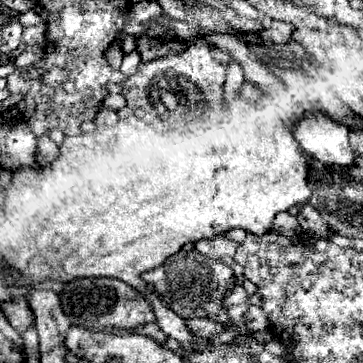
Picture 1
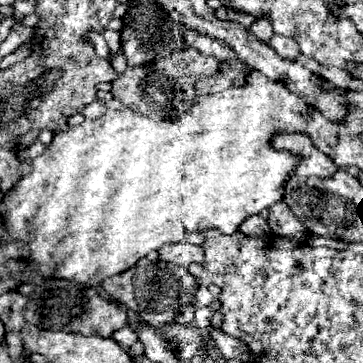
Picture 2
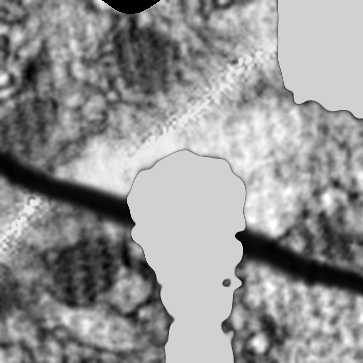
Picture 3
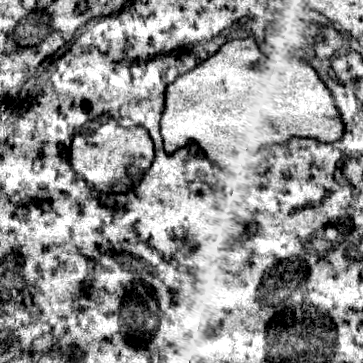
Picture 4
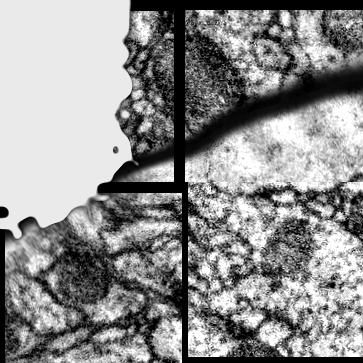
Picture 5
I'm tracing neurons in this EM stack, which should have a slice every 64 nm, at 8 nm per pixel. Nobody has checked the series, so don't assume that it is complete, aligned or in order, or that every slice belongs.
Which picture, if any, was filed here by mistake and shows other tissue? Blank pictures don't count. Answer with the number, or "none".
4

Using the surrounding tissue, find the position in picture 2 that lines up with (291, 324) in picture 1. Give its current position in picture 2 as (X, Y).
(259, 329)

